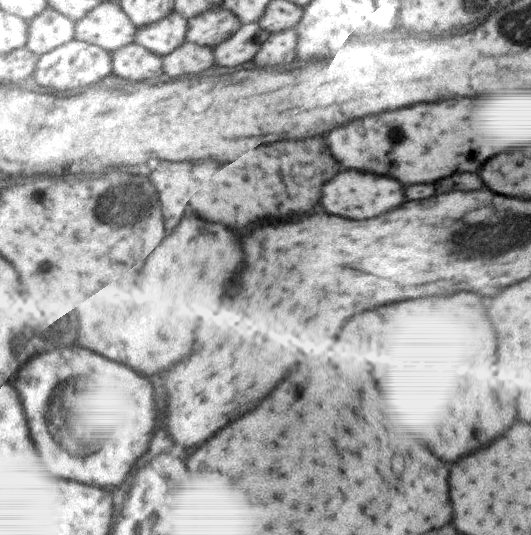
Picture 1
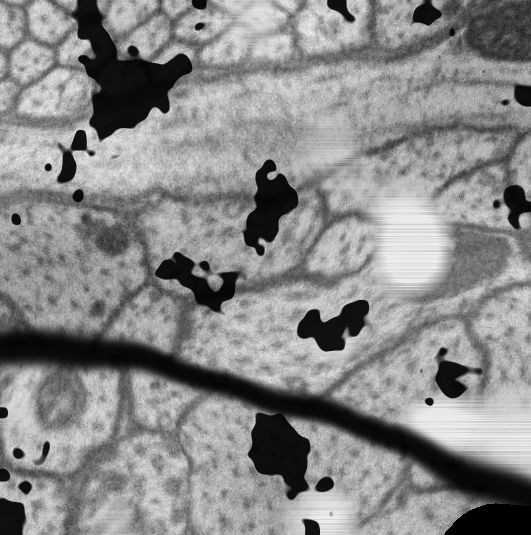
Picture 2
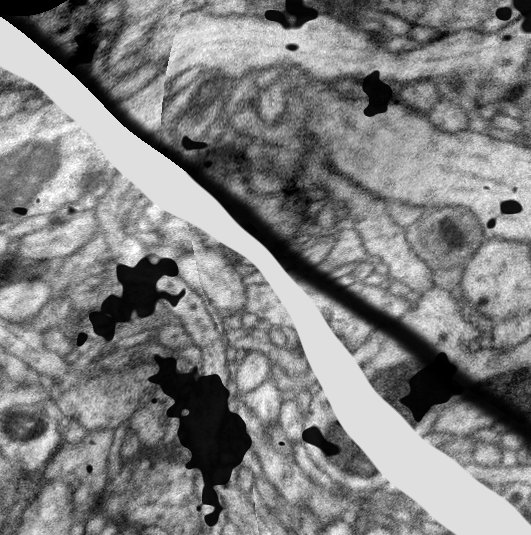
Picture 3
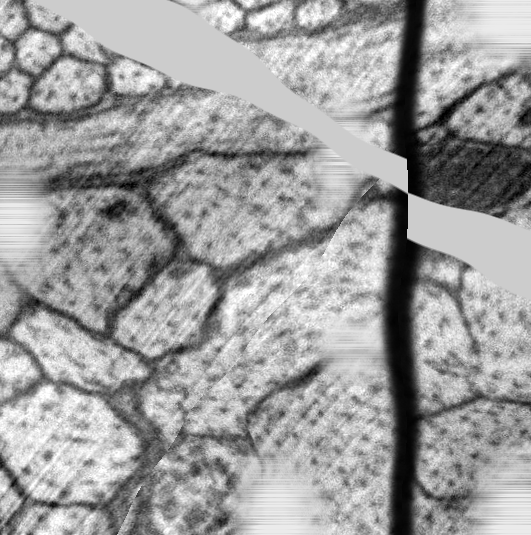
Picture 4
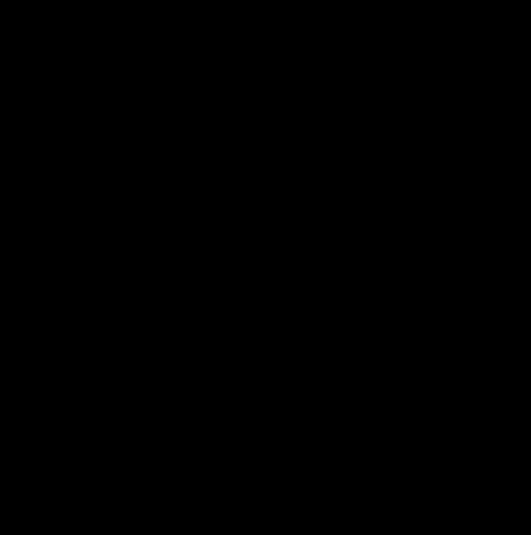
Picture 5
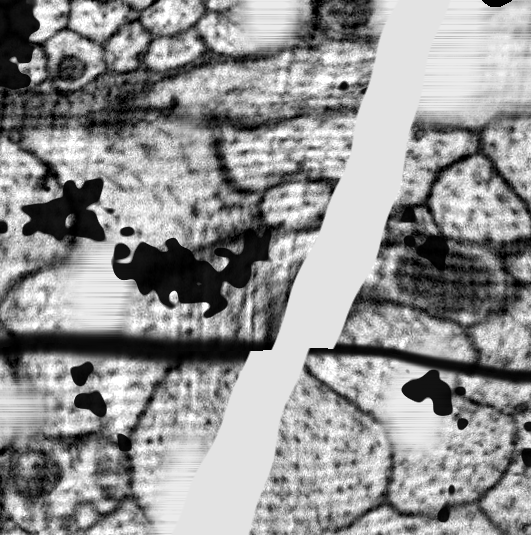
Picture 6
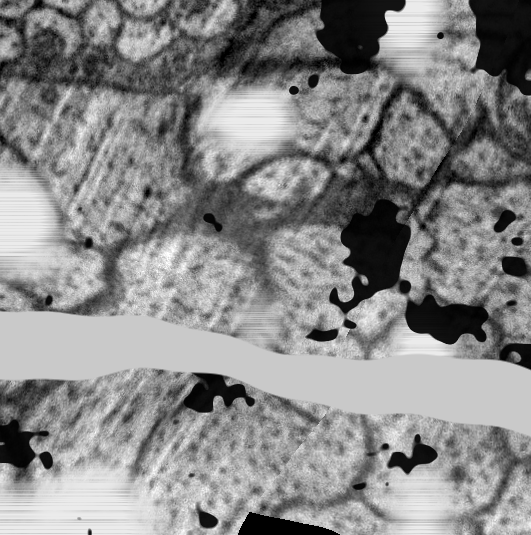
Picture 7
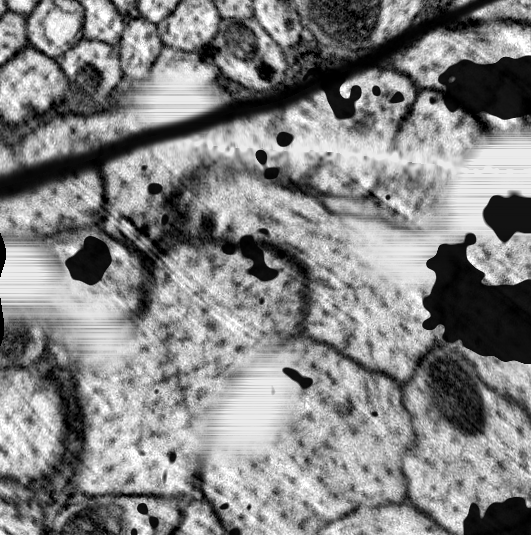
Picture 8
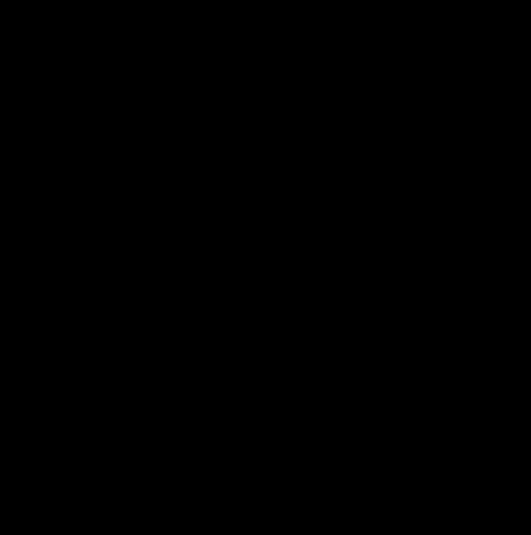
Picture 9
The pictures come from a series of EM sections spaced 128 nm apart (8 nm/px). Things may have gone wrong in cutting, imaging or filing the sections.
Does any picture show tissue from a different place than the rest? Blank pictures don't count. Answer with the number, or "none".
3

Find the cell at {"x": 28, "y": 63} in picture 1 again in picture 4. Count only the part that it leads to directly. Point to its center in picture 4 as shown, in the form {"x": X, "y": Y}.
{"x": 12, "y": 93}

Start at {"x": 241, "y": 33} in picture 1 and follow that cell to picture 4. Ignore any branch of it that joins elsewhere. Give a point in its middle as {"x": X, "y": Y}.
{"x": 281, "y": 17}

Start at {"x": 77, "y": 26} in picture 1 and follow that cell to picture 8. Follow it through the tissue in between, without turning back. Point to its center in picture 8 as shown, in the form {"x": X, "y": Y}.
{"x": 56, "y": 24}

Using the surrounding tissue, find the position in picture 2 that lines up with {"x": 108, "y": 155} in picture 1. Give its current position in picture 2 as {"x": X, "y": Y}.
{"x": 105, "y": 187}

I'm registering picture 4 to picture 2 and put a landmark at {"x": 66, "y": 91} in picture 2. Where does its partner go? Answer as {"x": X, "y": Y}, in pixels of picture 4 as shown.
{"x": 92, "y": 84}

